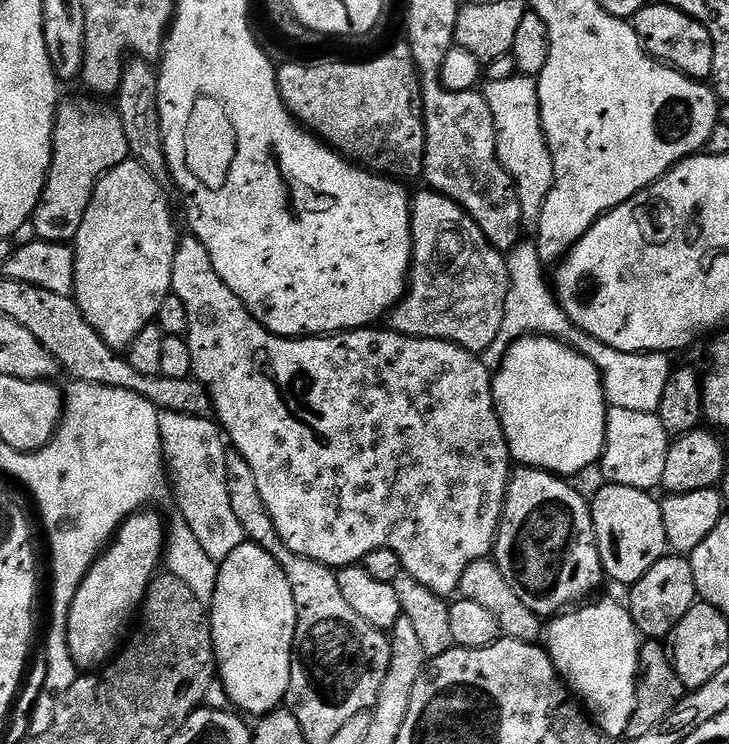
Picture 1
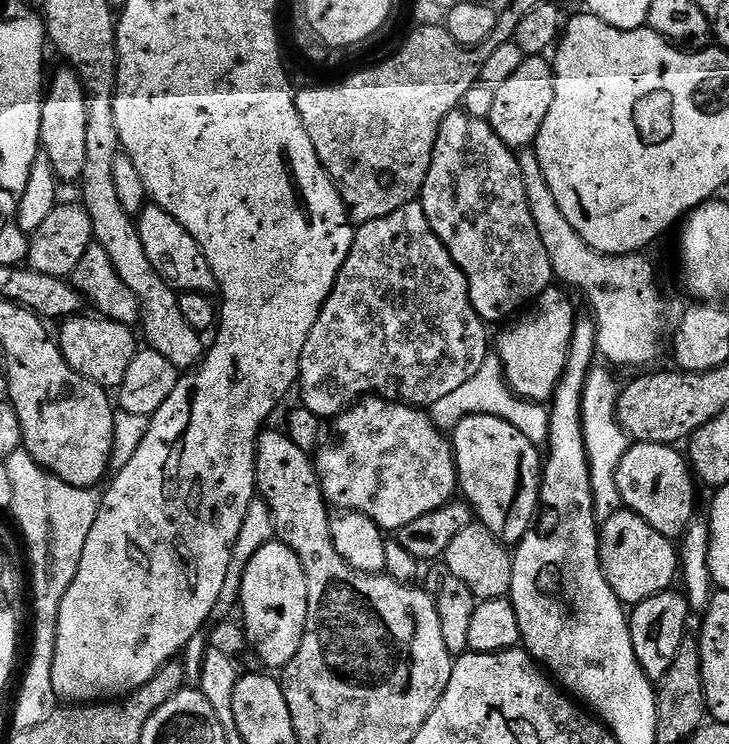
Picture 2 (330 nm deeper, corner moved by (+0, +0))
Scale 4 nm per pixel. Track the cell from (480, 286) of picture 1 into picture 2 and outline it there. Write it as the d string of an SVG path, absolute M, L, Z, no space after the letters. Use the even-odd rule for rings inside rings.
M419 202L407 204L402 206L402 210L394 210L394 214L386 214L386 218L366 222L355 229L350 254L318 314L318 322L314 322L314 330L310 330L310 338L306 338L306 346L302 346L298 381L299 392L301 391L299 403L321 418L341 416L356 401L373 394L383 396L385 400L400 401L413 406L431 406L434 402L446 398L446 394L458 390L458 386L463 386L469 378L474 378L474 374L478 374L478 366L482 366L482 362L490 354L488 328L486 321L472 308L466 274L462 274L454 258L450 258L450 250L442 246L438 234L430 230L430 222L426 222L426 210Z

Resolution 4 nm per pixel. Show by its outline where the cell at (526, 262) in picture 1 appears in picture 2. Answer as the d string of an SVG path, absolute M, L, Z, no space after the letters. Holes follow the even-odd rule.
M489 354L485 358L482 366L478 366L478 374L474 374L474 378L469 378L463 386L458 386L458 390L453 390L451 394L446 394L446 398L442 398L430 406L434 426L445 434L452 433L458 426L458 422L462 422L462 418L474 414L486 414L510 422L510 426L522 430L522 434L526 434L526 438L530 438L530 442L537 446L544 446L548 443L549 409L543 403L535 400L523 400L521 396L513 392L507 377L504 376L502 362L495 354Z

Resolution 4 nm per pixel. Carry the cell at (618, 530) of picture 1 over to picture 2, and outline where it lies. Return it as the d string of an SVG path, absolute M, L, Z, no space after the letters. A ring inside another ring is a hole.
M621 510L613 514L609 520L603 521L600 528L600 565L604 571L606 582L614 590L614 594L625 606L635 606L646 598L654 598L654 594L667 592L677 583L680 557L678 548L669 537L658 534L650 522L646 522L638 514Z

